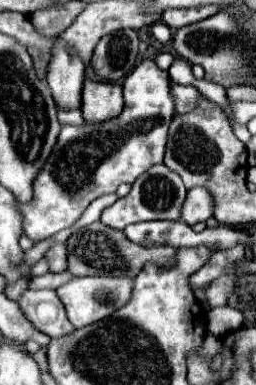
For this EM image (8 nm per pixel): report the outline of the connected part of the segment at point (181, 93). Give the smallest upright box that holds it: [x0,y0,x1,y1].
[170,82,200,114]

